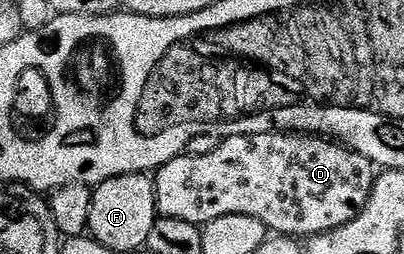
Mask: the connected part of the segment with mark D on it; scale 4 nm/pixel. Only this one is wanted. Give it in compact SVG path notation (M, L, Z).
M270 131L260 135L228 135L220 138L213 153L178 155L153 175L155 181L155 209L160 216L176 221L202 225L217 221L217 217L240 215L257 217L268 232L283 237L310 237L337 229L363 211L373 193L377 168L361 153L344 147L338 141L315 133L284 133Z

